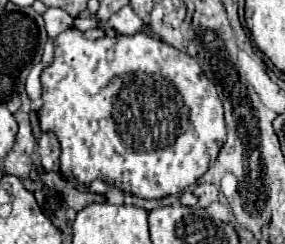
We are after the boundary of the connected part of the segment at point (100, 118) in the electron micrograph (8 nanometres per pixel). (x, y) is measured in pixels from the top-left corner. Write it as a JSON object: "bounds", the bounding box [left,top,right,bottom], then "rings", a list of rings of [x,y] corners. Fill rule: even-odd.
{"bounds":[38,27,226,199],"rings":[[[70,27],[54,39],[54,61],[44,67],[40,81],[44,101],[42,109],[38,111],[40,129],[58,137],[62,147],[60,173],[64,179],[74,177],[80,187],[88,187],[94,179],[102,177],[102,181],[114,183],[124,193],[142,199],[162,199],[194,185],[210,167],[210,153],[218,153],[226,141],[226,123],[220,99],[206,103],[206,107],[194,115],[194,105],[202,101],[202,89],[210,89],[212,85],[202,73],[200,65],[190,55],[146,35],[144,31],[130,37],[106,35],[92,41],[82,37],[80,29]],[[136,71],[160,75],[166,81],[138,81],[134,75],[130,75]]]}

